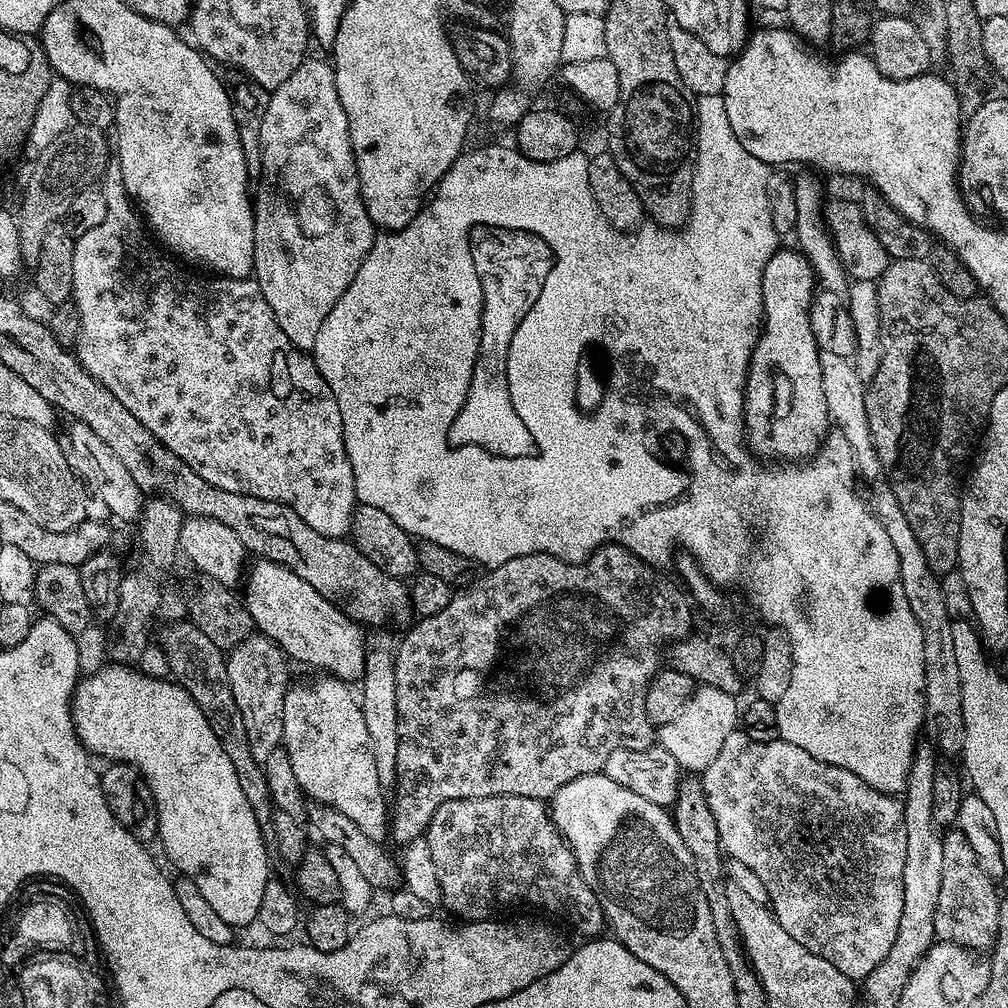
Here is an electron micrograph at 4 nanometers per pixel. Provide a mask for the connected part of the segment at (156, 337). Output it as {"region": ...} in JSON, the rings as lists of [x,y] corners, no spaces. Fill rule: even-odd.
{"region":[[[112,162],[105,167],[99,187],[106,198],[106,218],[102,218],[101,224],[94,226],[94,230],[75,237],[74,246],[74,286],[71,303],[76,304],[76,316],[80,319],[80,333],[77,334],[74,345],[76,359],[80,365],[98,382],[102,382],[102,386],[106,386],[106,390],[110,390],[110,394],[114,394],[114,398],[118,398],[118,402],[122,402],[122,406],[126,406],[126,410],[130,410],[130,414],[134,414],[134,418],[138,418],[138,422],[142,422],[142,426],[146,426],[146,430],[150,430],[154,438],[158,438],[158,442],[162,442],[178,458],[182,458],[182,462],[186,462],[186,466],[190,466],[194,474],[206,478],[210,486],[218,486],[234,494],[246,494],[285,504],[290,510],[294,510],[294,514],[298,514],[298,518],[302,518],[302,522],[306,522],[306,526],[310,526],[310,530],[326,534],[326,538],[347,537],[352,530],[352,511],[358,503],[354,470],[350,470],[346,454],[342,414],[338,410],[338,402],[326,378],[322,378],[315,360],[307,351],[294,347],[286,338],[286,334],[282,334],[282,326],[278,326],[278,318],[274,318],[274,310],[270,310],[255,279],[229,280],[209,278],[207,275],[195,276],[194,273],[179,268],[184,266],[177,263],[171,255],[161,251],[151,239],[148,241],[144,237],[145,229],[142,227],[141,217],[134,207],[132,197],[124,189],[119,163]]]}

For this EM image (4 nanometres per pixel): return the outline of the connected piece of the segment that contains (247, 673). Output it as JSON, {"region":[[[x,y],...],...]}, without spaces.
{"region":[[[253,634],[231,649],[226,659],[230,694],[234,694],[234,706],[238,706],[238,714],[242,714],[242,723],[246,726],[246,742],[250,742],[250,754],[262,762],[270,758],[274,749],[281,747],[284,738],[282,706],[284,695],[290,687],[288,672],[284,669],[285,654],[270,637]]]}

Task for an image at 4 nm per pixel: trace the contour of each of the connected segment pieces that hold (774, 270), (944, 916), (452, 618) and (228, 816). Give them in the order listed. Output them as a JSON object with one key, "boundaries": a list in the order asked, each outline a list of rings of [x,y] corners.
{"boundaries":[[[[778,250],[770,262],[766,262],[766,270],[762,274],[762,327],[750,358],[748,382],[744,385],[744,430],[749,449],[757,457],[765,456],[768,462],[807,461],[815,456],[830,431],[826,394],[822,394],[822,366],[818,362],[816,339],[808,313],[815,290],[816,275],[800,251]]],[[[959,830],[948,831],[943,833],[942,886],[938,889],[938,910],[934,910],[936,940],[984,954],[996,942],[1001,893],[996,892],[997,881],[989,878],[986,870],[978,866],[978,858],[970,842],[966,842],[966,834]]],[[[603,544],[588,559],[580,561],[579,564],[571,564],[570,562],[559,560],[550,554],[542,554],[541,552],[538,554],[526,554],[522,558],[510,558],[510,562],[502,562],[496,568],[487,569],[483,573],[485,576],[483,574],[477,575],[471,584],[463,585],[453,595],[450,606],[446,606],[446,610],[441,610],[440,613],[434,614],[433,616],[417,619],[415,621],[417,624],[414,625],[415,623],[413,623],[407,629],[409,632],[401,638],[400,644],[398,640],[394,648],[396,658],[396,665],[394,666],[394,694],[396,695],[396,705],[398,706],[398,766],[396,767],[396,786],[390,792],[390,840],[392,838],[397,846],[403,846],[421,839],[427,833],[428,824],[434,818],[438,806],[442,806],[451,800],[490,798],[491,796],[521,796],[522,798],[534,798],[535,800],[548,802],[551,801],[553,794],[558,790],[562,790],[562,786],[566,786],[566,782],[574,782],[574,778],[578,778],[579,776],[588,776],[592,772],[600,772],[604,767],[606,758],[610,758],[610,754],[614,754],[614,750],[622,750],[623,748],[646,750],[647,748],[653,747],[654,725],[650,717],[646,714],[646,690],[648,689],[648,683],[655,678],[656,673],[662,667],[662,650],[667,649],[678,640],[688,639],[690,633],[693,631],[693,605],[690,603],[685,589],[675,579],[672,581],[670,577],[663,576],[660,572],[663,571],[659,567],[647,564],[642,558],[638,558],[633,552],[617,544]]],[[[108,662],[96,672],[81,675],[80,679],[76,681],[76,689],[72,695],[72,721],[74,730],[80,739],[80,745],[89,754],[96,758],[101,756],[104,762],[129,764],[142,774],[142,778],[150,786],[150,794],[156,803],[158,844],[164,847],[169,862],[180,871],[179,875],[192,880],[194,886],[198,886],[202,898],[206,898],[206,902],[210,902],[210,910],[214,910],[214,914],[218,914],[218,918],[222,918],[222,922],[226,922],[233,930],[240,930],[247,924],[255,925],[257,923],[256,915],[262,906],[262,894],[270,879],[270,873],[268,873],[270,848],[266,843],[265,833],[261,832],[258,820],[254,818],[254,812],[250,810],[250,802],[246,802],[246,794],[242,794],[242,786],[234,774],[234,765],[230,763],[230,757],[227,756],[226,750],[222,750],[222,745],[219,744],[214,730],[210,730],[210,722],[206,722],[206,714],[202,714],[202,710],[198,710],[198,702],[194,702],[194,698],[190,698],[190,694],[186,694],[186,690],[171,679],[159,680],[140,671],[139,667]]]]}

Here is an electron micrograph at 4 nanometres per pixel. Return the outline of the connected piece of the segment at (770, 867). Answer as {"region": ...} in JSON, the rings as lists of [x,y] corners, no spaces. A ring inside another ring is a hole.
{"region":[[[735,730],[726,738],[722,750],[715,755],[714,762],[703,771],[702,783],[710,814],[714,814],[714,822],[718,822],[718,834],[723,851],[731,859],[742,862],[758,874],[759,881],[766,886],[768,904],[782,930],[786,930],[786,934],[790,934],[794,942],[802,942],[806,950],[838,966],[838,970],[842,970],[842,974],[846,974],[851,980],[864,981],[870,970],[874,970],[874,966],[878,966],[878,962],[882,962],[882,958],[890,954],[890,946],[894,946],[894,937],[898,934],[898,918],[902,918],[902,866],[906,866],[906,822],[903,803],[895,795],[879,792],[864,784],[862,778],[850,774],[850,770],[818,762],[818,758],[808,760],[808,772],[804,772],[804,768],[800,768],[800,752],[784,748],[784,740],[756,742],[741,730]]]}

